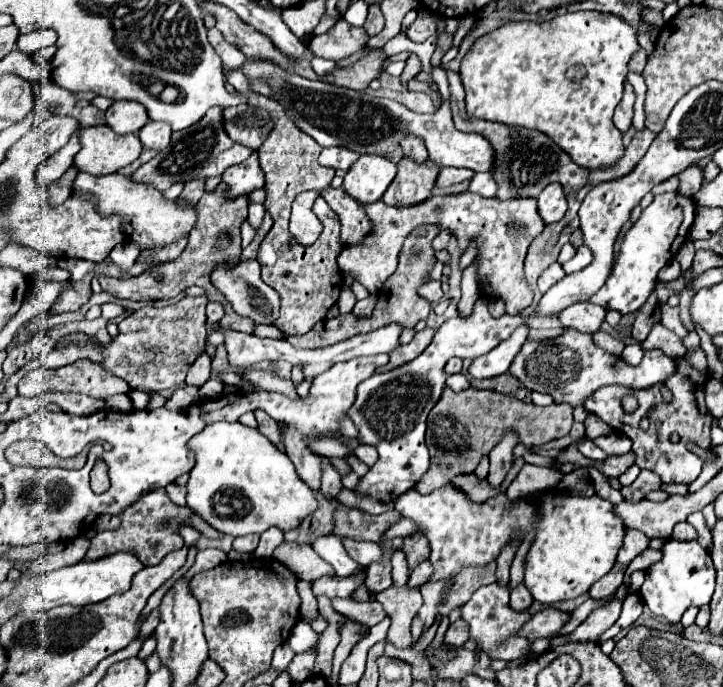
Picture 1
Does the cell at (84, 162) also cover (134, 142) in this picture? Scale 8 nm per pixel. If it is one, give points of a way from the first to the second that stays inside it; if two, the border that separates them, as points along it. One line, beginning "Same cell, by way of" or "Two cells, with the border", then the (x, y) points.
Same cell, by way of (110, 158)

